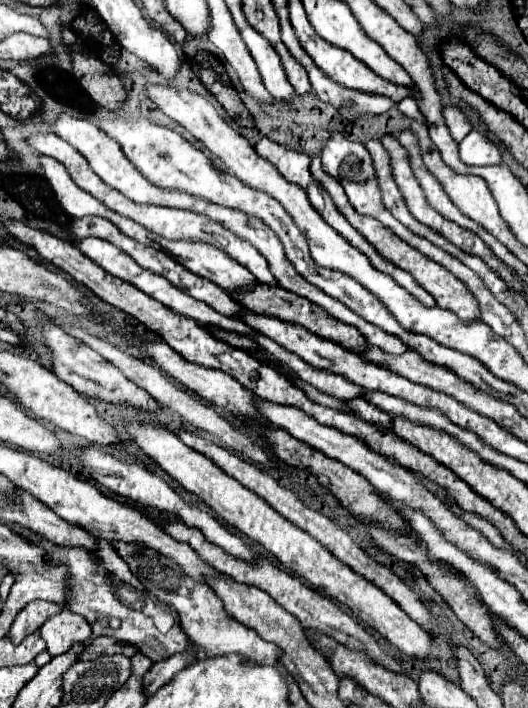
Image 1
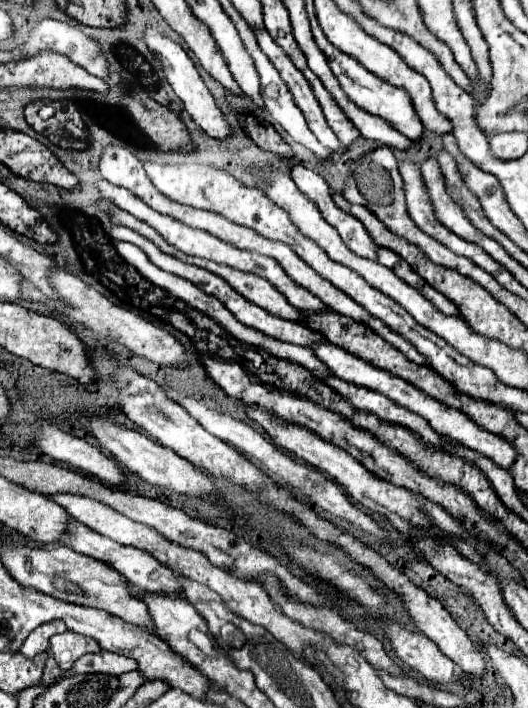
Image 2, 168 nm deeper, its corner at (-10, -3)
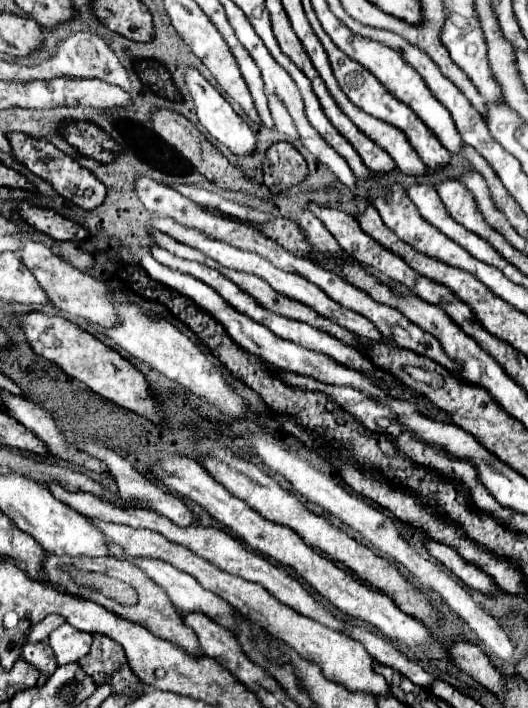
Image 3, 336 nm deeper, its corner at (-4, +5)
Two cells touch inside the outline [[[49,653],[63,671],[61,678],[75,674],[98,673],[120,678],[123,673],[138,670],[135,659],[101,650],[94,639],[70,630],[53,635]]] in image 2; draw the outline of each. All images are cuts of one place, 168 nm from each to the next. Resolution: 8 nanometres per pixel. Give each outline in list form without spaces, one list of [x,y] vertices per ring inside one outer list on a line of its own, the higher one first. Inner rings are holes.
[[[70,630],[53,635],[50,639],[49,653],[56,659],[58,667],[63,672],[69,671],[74,662],[82,656],[100,651],[101,647],[94,639],[78,635]]]
[[[101,650],[98,653],[86,654],[77,659],[69,671],[62,672],[61,678],[75,674],[98,674],[117,676],[120,678],[123,673],[138,670],[135,659]]]

